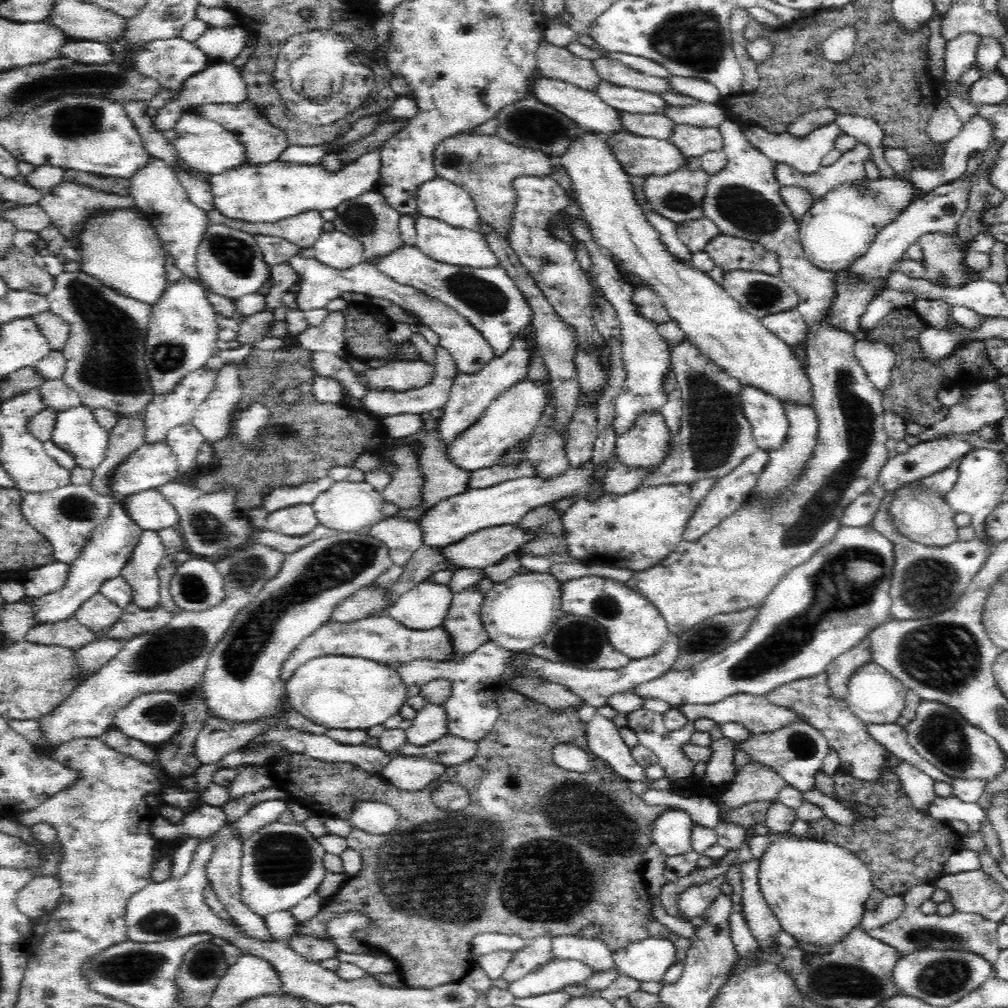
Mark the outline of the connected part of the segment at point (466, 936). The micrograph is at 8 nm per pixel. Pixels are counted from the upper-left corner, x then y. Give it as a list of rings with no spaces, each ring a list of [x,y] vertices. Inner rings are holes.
[[[501,688],[496,695],[496,707],[498,707],[498,719],[496,719],[494,728],[490,730],[490,733],[477,742],[479,750],[475,754],[474,758],[470,758],[466,762],[459,765],[449,766],[442,769],[442,776],[436,780],[430,782],[428,786],[422,787],[418,790],[404,790],[388,783],[381,775],[376,773],[364,772],[364,769],[360,768],[356,763],[353,762],[334,762],[334,761],[323,761],[316,757],[311,757],[300,753],[290,753],[285,750],[280,758],[276,758],[270,766],[272,766],[272,772],[274,774],[274,786],[280,787],[280,789],[286,792],[292,792],[290,796],[292,799],[297,800],[300,804],[308,804],[308,800],[314,800],[314,806],[307,808],[310,813],[323,814],[327,816],[337,815],[345,820],[351,818],[352,808],[356,802],[368,801],[368,802],[384,802],[389,806],[392,806],[399,815],[398,826],[390,833],[386,834],[364,834],[364,830],[352,827],[348,833],[348,846],[350,849],[360,853],[363,860],[362,868],[355,877],[348,878],[347,881],[342,885],[342,888],[331,898],[328,902],[324,902],[320,912],[306,920],[306,922],[299,922],[295,936],[298,937],[314,937],[320,940],[331,940],[328,935],[328,922],[332,920],[337,914],[342,914],[348,911],[358,910],[362,911],[368,916],[374,919],[374,926],[378,926],[378,931],[369,932],[356,932],[352,933],[352,936],[356,940],[364,942],[372,950],[376,950],[381,954],[392,957],[398,965],[399,976],[402,977],[402,982],[410,987],[418,988],[432,988],[434,986],[442,986],[442,984],[456,982],[464,980],[467,976],[468,971],[474,964],[471,956],[471,940],[476,934],[483,932],[499,932],[500,934],[518,935],[525,938],[528,941],[532,941],[538,936],[547,936],[548,938],[556,938],[558,936],[576,936],[576,934],[582,934],[588,926],[595,926],[597,928],[597,937],[606,945],[612,953],[616,953],[625,950],[630,944],[638,942],[644,939],[665,939],[672,934],[672,929],[664,924],[658,922],[658,919],[654,918],[652,914],[652,906],[650,906],[649,888],[646,886],[643,872],[646,860],[644,860],[644,854],[648,850],[648,846],[654,844],[653,832],[654,823],[659,820],[666,812],[680,811],[682,810],[678,806],[649,806],[646,805],[642,799],[632,791],[629,787],[629,781],[624,782],[624,778],[620,778],[616,772],[612,772],[611,766],[593,766],[586,772],[569,771],[556,766],[553,761],[552,748],[560,742],[568,742],[574,744],[580,749],[589,752],[588,744],[586,741],[586,728],[587,724],[580,718],[581,712],[579,708],[564,709],[553,709],[545,705],[540,705],[536,702],[530,701],[528,698],[521,696],[520,694],[510,690],[508,688]],[[334,772],[340,772],[342,776],[346,778],[330,778],[330,802],[326,804],[320,804],[318,800],[322,798],[328,798],[326,792],[314,792],[314,794],[296,794],[296,792],[304,792],[304,786],[306,786],[306,792],[308,788],[314,790],[314,788],[320,788],[320,778],[324,776],[330,776]],[[524,773],[526,775],[536,775],[536,778],[530,778],[532,785],[532,794],[536,798],[532,798],[530,794],[530,786],[526,784],[524,780]],[[442,782],[457,782],[465,789],[468,790],[471,798],[471,803],[457,812],[446,812],[440,810],[436,804],[432,801],[432,792],[436,790]],[[512,874],[512,890],[506,890],[508,886],[508,876]]]

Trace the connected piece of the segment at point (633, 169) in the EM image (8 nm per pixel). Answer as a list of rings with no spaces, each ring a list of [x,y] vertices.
[[[628,130],[605,138],[630,175],[646,177],[676,173],[689,164],[690,157],[670,140],[646,138]]]

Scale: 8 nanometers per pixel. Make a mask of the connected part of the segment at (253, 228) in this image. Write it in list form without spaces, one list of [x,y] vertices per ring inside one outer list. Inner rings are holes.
[[[214,208],[206,212],[208,225],[224,225],[250,235],[278,236],[299,246],[300,250],[313,248],[323,238],[324,220],[317,212],[304,212],[296,217],[286,218],[279,222],[245,222],[230,218]]]

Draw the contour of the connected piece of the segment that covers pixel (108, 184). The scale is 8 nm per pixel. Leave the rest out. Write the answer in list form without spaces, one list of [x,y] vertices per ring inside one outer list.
[[[66,169],[65,180],[78,184],[80,187],[94,189],[94,191],[100,191],[120,197],[131,197],[130,179],[127,178],[102,178],[102,175],[96,176],[96,174],[88,172]]]

